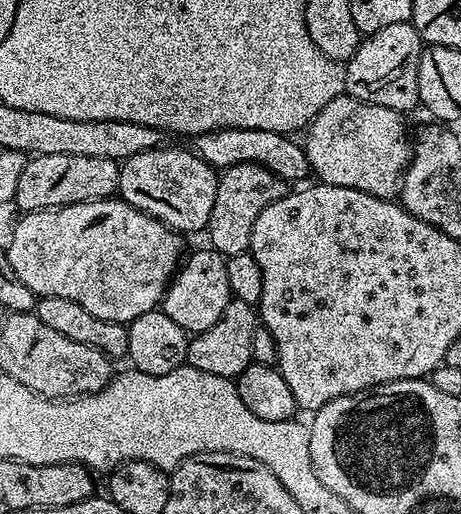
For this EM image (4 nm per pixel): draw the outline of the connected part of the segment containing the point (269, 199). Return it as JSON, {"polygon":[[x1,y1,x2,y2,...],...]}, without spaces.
{"polygon":[[243,163,223,168,216,180,214,193,214,209,210,209,210,221,206,228,206,236,211,250,222,256,243,255,250,248,250,237,254,229,254,221,258,221,258,213,266,209,266,205,274,205,282,196,288,194,289,184,279,179,270,169,253,163]]}

